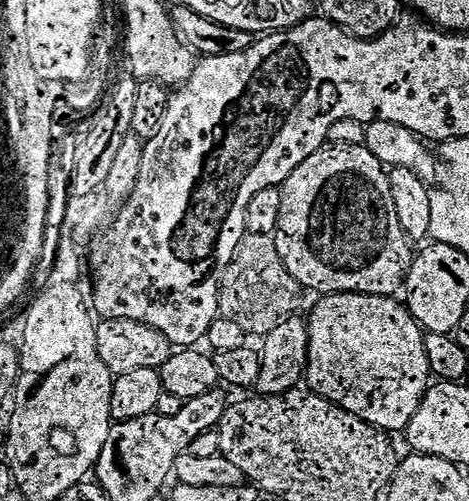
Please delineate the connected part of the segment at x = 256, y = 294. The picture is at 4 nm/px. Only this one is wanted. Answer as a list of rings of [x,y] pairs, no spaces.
[[[248,233],[244,235],[235,253],[235,260],[231,262],[231,267],[223,279],[223,287],[219,291],[219,313],[229,321],[237,321],[238,325],[252,336],[265,337],[270,331],[277,329],[277,325],[281,325],[298,312],[295,310],[302,305],[303,295],[305,296],[304,288],[291,276],[291,268],[281,257],[274,238],[270,235]]]

